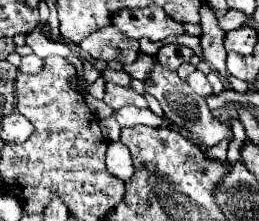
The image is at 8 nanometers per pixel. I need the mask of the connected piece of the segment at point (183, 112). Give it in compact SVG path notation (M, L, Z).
M154 61L154 67L150 71L150 77L144 81L144 85L146 85L146 93L154 95L160 101L162 109L166 111L166 117L170 121L174 121L176 125L180 125L182 129L190 131L190 137L194 137L196 141L200 141L204 147L212 147L218 141L222 141L224 137L232 135L232 129L228 125L224 125L224 123L220 123L218 119L212 117L212 113L210 113L204 97L200 97L198 93L194 93L188 87L188 83L178 77L178 73L170 71L168 67L160 65L158 61Z

